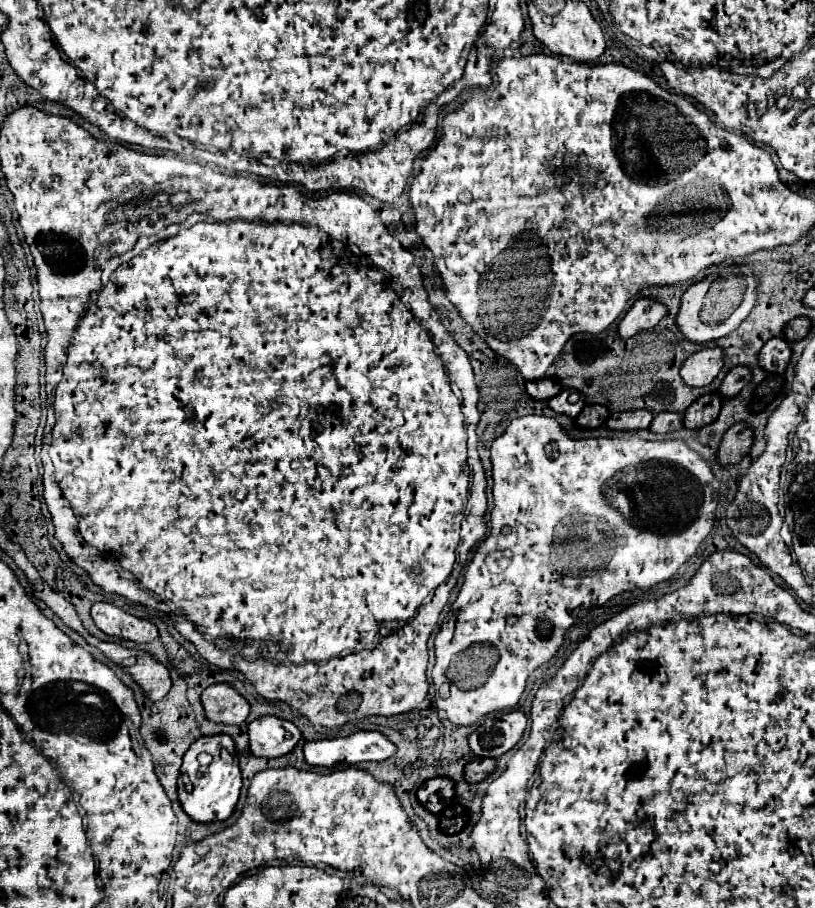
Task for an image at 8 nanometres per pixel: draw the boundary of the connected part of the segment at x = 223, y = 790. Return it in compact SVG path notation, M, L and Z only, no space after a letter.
M227 734L203 736L197 742L193 742L193 746L185 752L181 774L187 774L193 782L191 794L187 794L183 786L179 786L179 802L191 820L209 824L223 822L233 814L241 790L241 772L235 754L235 744Z

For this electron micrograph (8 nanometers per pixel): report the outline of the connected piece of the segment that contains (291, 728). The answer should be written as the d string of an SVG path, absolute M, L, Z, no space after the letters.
M261 716L249 724L249 750L253 756L285 756L299 740L299 728L277 716Z

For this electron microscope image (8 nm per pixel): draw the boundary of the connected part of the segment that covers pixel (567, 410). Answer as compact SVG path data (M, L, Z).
M563 390L561 394L557 394L555 398L551 398L547 402L547 406L557 412L557 414L565 414L569 418L577 418L577 414L583 410L585 406L585 398L577 392L577 390Z

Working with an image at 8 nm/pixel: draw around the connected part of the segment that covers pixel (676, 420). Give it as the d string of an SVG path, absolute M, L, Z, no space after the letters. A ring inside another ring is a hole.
M661 412L653 418L649 426L651 432L659 432L659 434L675 432L679 428L683 428L683 414L677 414L677 412Z

